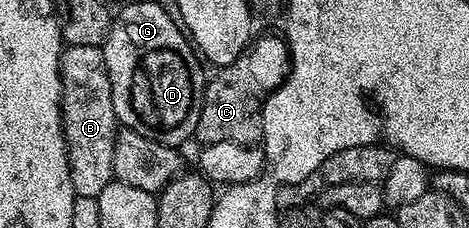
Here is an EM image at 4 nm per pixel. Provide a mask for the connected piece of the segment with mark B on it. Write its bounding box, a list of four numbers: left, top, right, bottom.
[61,45,118,199]

